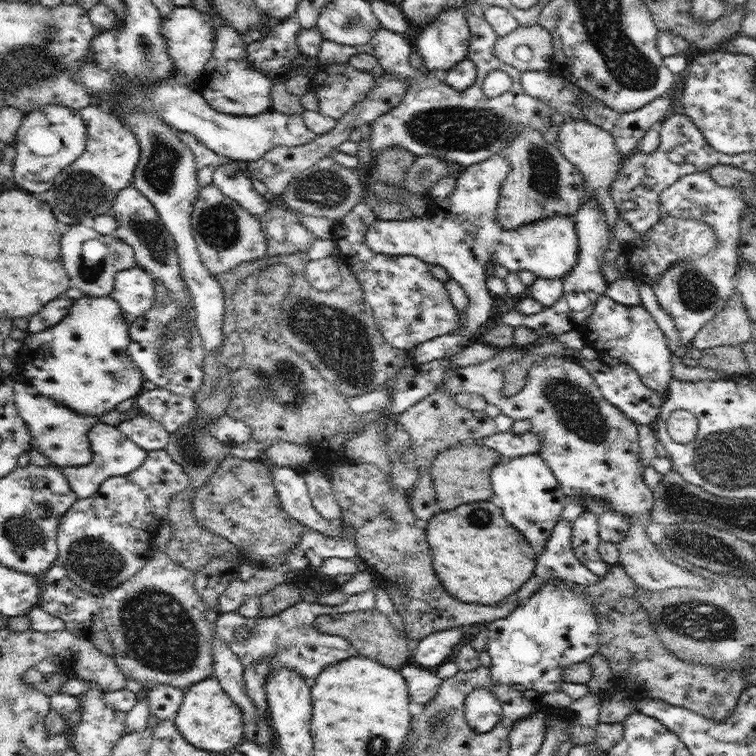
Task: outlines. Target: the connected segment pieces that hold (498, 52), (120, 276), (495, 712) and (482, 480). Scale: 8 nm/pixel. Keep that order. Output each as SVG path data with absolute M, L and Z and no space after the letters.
M538 24L518 26L510 34L499 36L494 54L521 73L555 68L551 34Z
M143 267L121 270L116 273L113 291L109 296L120 305L130 325L155 305L154 281Z
M491 688L474 689L464 704L465 720L478 734L490 732L502 718L503 708Z
M463 443L450 447L437 455L431 466L431 475L434 481L436 500L442 510L452 510L460 504L491 500L494 496L490 473L499 461L500 454L493 448L478 443Z

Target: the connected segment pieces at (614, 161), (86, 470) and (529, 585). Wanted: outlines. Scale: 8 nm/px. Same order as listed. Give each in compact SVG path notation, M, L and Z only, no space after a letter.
M572 120L566 121L560 126L556 145L562 156L578 168L587 190L601 204L609 227L609 237L612 237L612 229L619 217L614 199L610 194L610 187L620 173L622 162L625 160L614 143L614 138L606 130L588 123L586 120Z
M101 421L89 430L89 441L93 452L92 460L84 466L58 467L68 479L70 488L78 498L88 498L97 492L98 487L107 478L124 476L134 472L147 457L147 451L142 450L135 442L126 438L117 426L111 426Z
M560 520L557 522L557 525L552 529L551 537L546 542L544 549L541 552L538 552L538 557L536 559L536 567L534 567L533 578L530 578L530 581L524 583L520 592L514 596L518 598L517 603L530 599L544 583L548 581L566 581L570 583L575 583L580 586L588 586L588 584L598 584L598 580L602 578L593 574L584 564L581 564L576 558L572 544L572 533L573 533L573 522Z

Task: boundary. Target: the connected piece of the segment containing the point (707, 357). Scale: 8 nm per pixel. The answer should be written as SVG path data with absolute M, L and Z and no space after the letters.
M726 345L706 349L698 362L706 369L718 371L728 376L750 372L741 345Z

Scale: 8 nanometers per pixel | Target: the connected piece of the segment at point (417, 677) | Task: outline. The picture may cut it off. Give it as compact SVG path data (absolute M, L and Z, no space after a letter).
M406 665L400 670L407 684L409 694L409 710L412 717L422 714L428 702L434 700L443 681L435 672L435 669Z

